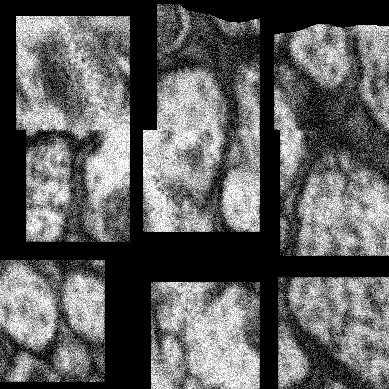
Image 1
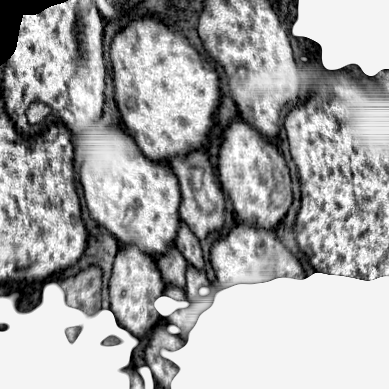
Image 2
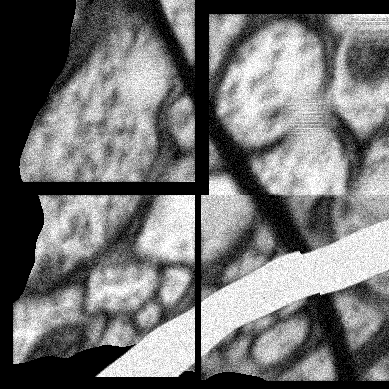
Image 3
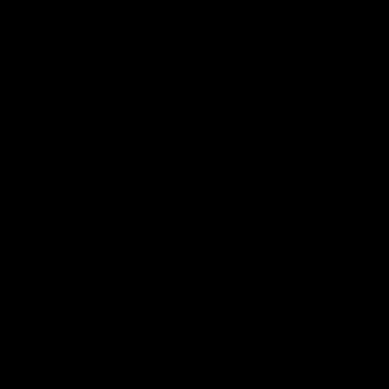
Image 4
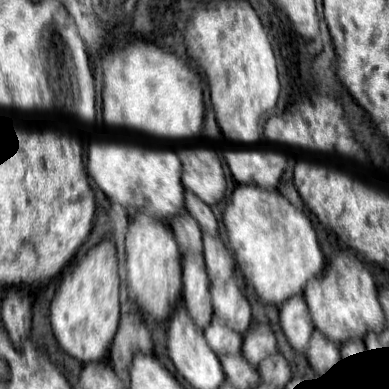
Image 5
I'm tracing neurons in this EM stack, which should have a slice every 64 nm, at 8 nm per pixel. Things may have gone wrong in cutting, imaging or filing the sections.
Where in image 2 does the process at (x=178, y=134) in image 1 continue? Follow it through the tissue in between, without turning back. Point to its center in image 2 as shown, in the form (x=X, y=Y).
(x=161, y=93)

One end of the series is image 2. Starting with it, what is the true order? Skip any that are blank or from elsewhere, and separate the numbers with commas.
2, 5, 3, 1

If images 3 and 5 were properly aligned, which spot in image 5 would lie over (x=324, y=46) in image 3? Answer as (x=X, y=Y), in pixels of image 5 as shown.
(x=105, y=76)

